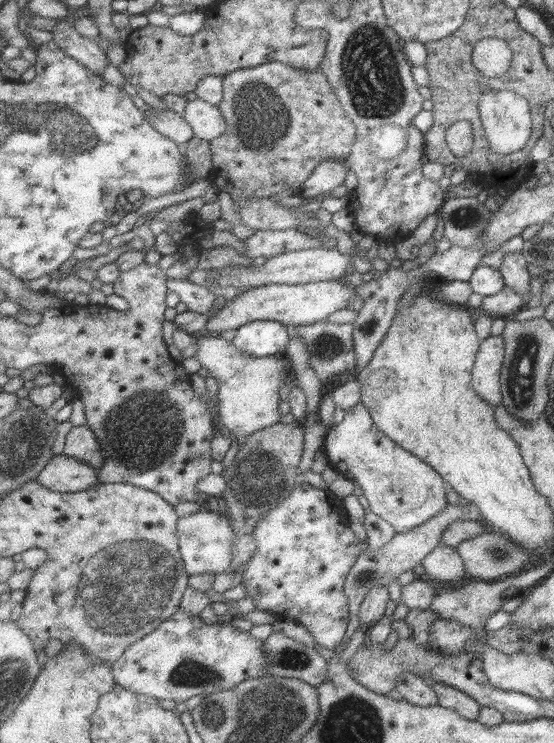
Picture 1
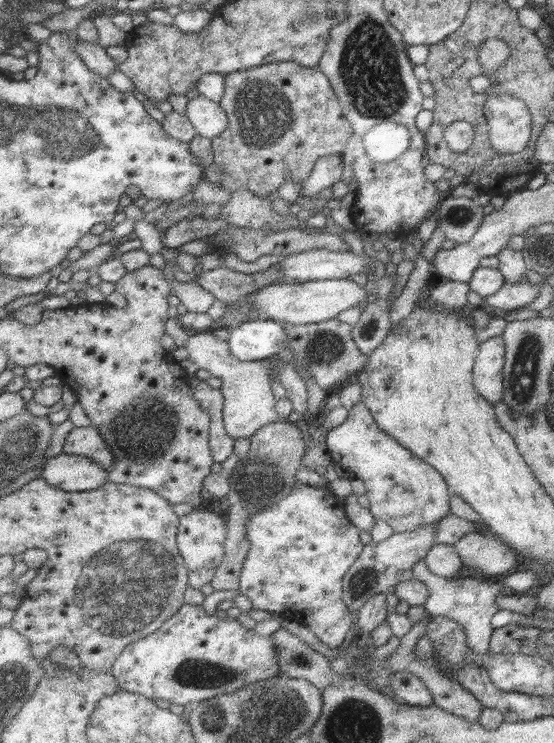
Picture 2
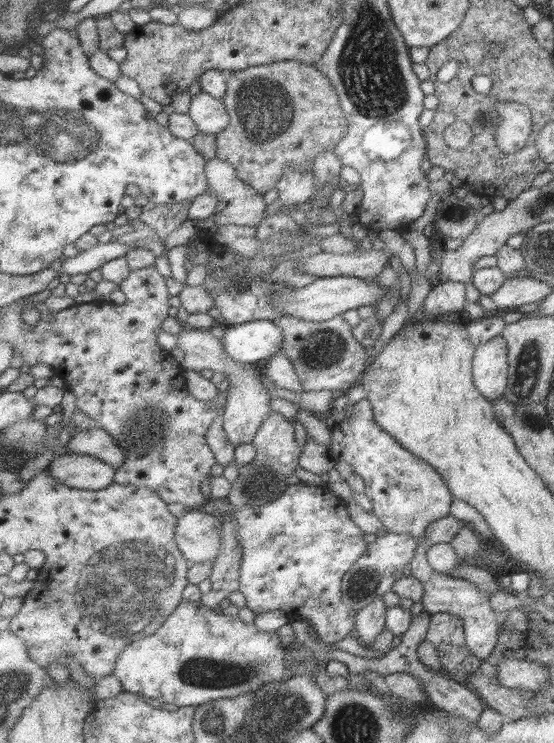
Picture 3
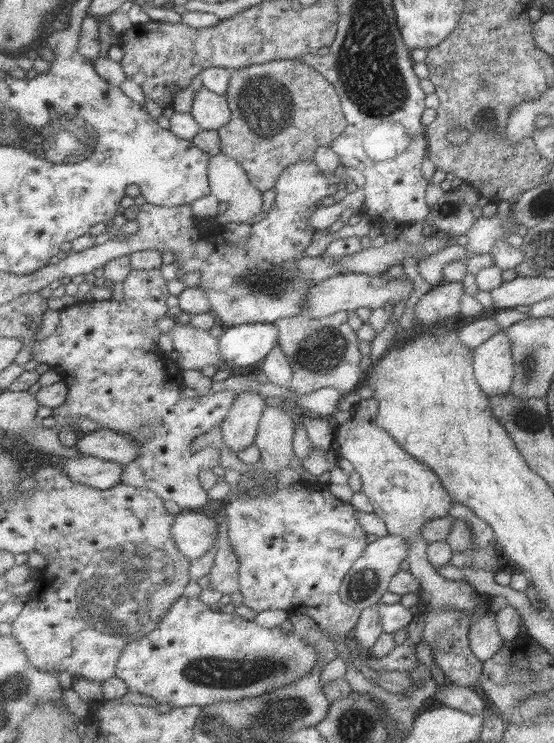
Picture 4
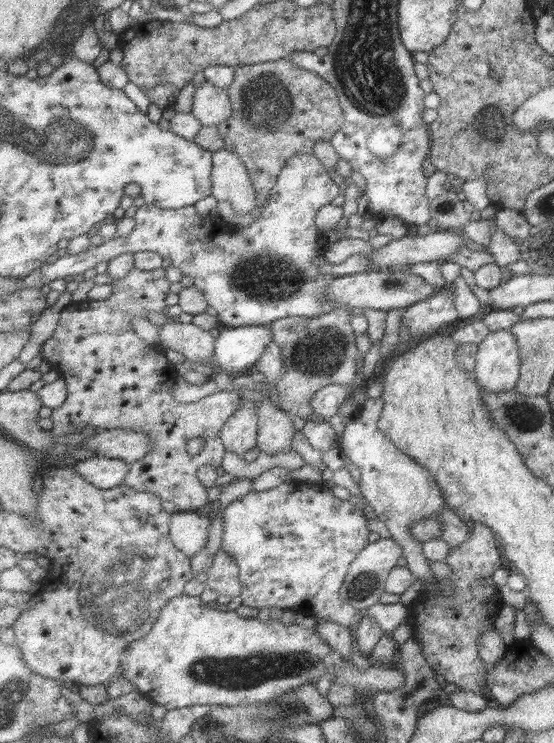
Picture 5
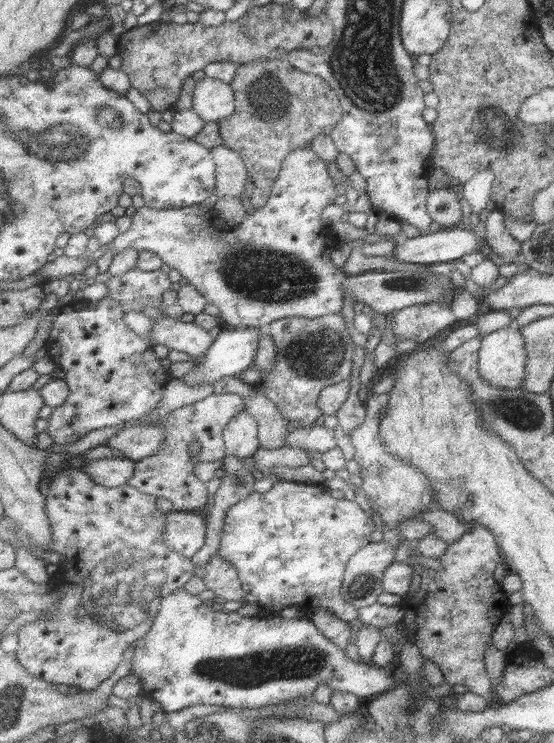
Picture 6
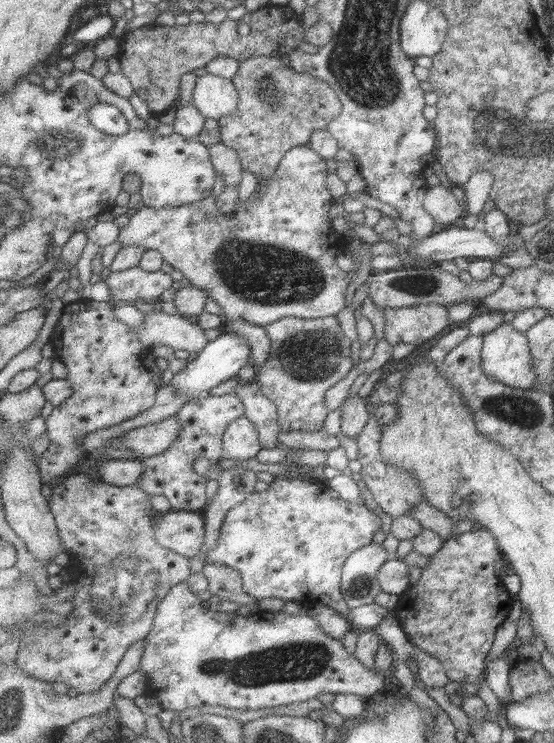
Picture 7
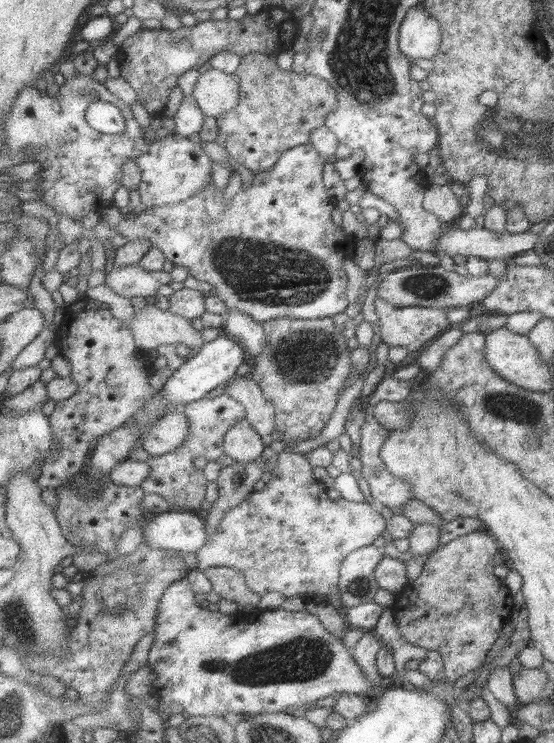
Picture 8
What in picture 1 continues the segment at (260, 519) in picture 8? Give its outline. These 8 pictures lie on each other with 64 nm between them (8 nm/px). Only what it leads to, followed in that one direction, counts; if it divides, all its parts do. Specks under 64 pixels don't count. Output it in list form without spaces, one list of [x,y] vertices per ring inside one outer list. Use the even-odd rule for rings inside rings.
[[[301,479],[290,497],[257,525],[253,536],[257,540],[258,549],[245,571],[243,582],[248,596],[257,603],[259,610],[275,612],[278,619],[289,618],[301,624],[312,633],[317,645],[330,650],[335,650],[349,635],[352,616],[346,582],[363,552],[361,540],[351,530],[351,520],[344,508],[344,498],[326,488],[313,488]]]

